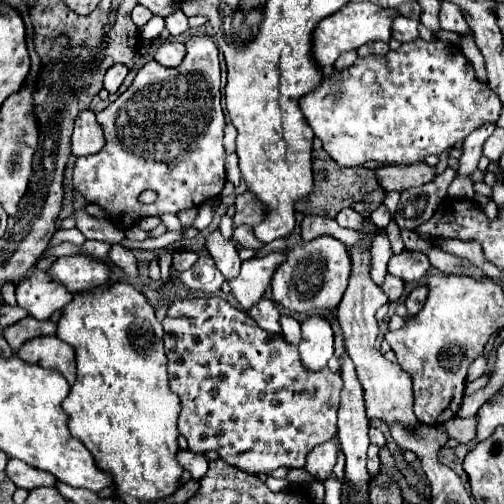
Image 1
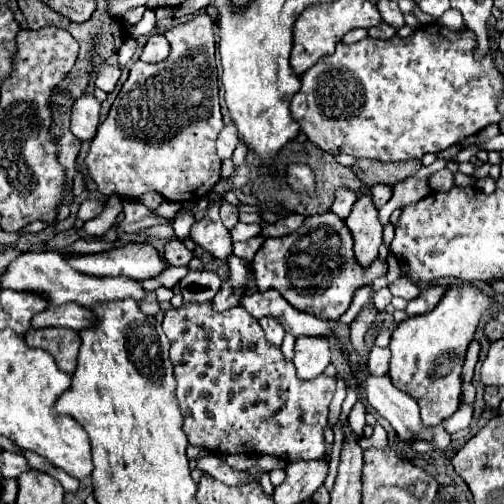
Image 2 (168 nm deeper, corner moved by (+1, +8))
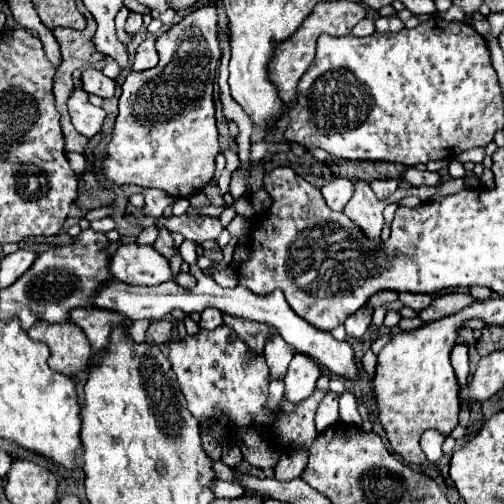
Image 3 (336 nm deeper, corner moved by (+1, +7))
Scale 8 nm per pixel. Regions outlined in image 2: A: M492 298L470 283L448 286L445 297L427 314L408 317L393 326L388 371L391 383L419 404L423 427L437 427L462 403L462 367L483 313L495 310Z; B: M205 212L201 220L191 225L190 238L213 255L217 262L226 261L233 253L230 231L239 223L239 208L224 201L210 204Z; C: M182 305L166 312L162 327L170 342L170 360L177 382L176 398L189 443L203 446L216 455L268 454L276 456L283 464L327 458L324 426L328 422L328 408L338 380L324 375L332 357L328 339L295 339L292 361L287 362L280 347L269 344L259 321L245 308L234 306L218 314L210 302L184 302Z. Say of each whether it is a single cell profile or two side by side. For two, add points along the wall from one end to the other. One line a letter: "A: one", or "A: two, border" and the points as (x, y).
A: one
B: two, border (219, 204), (218, 214), (220, 220), (230, 230)
C: two, border (292, 361), (293, 370), (302, 379), (310, 379), (320, 373), (323, 374)

